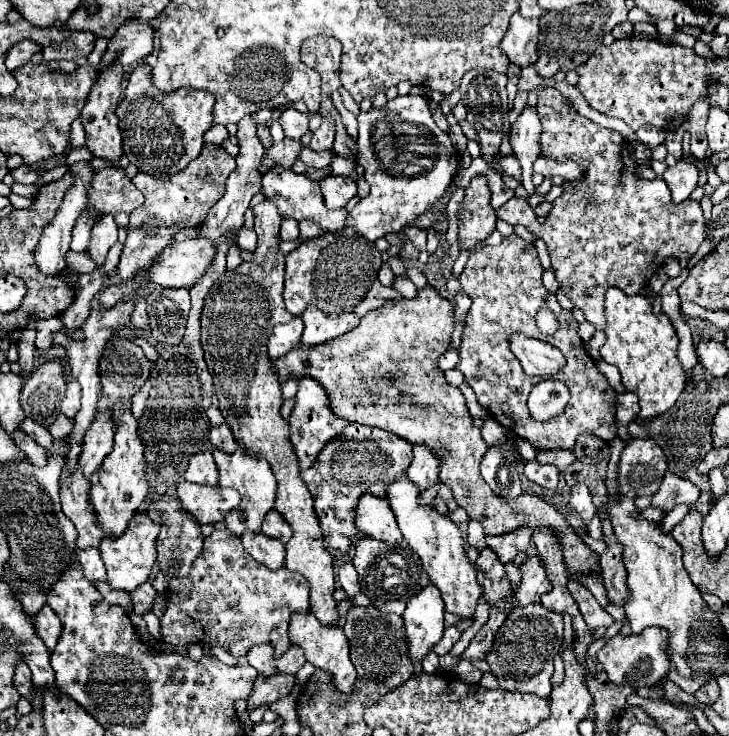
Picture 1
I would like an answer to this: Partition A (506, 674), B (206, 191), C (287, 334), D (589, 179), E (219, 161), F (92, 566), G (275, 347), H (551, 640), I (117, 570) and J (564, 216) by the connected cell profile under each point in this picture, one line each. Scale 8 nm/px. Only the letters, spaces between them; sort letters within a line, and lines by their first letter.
A H
B E
C G
D J
F
I

